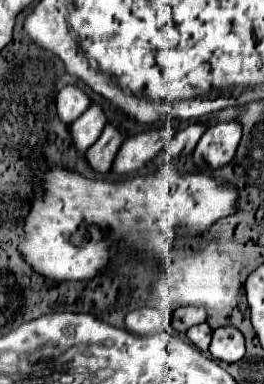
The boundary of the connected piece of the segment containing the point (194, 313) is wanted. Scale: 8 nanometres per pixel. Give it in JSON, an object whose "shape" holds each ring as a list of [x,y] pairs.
{"shape":[[[180,307],[174,311],[174,317],[172,317],[172,327],[178,331],[178,333],[184,333],[188,331],[190,327],[198,325],[198,323],[204,323],[206,321],[206,311],[204,307]]]}

